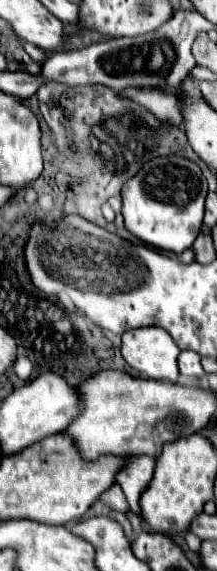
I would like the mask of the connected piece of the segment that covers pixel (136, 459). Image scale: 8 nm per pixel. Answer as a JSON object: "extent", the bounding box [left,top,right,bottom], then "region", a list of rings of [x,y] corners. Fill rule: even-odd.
{"extent":[116,456,154,512],"region":[[[126,456],[124,458],[124,468],[120,468],[120,472],[116,474],[118,484],[122,486],[126,500],[132,508],[132,512],[138,512],[138,498],[142,494],[142,490],[148,486],[150,478],[152,478],[152,470],[154,470],[154,458],[152,456]]]}

